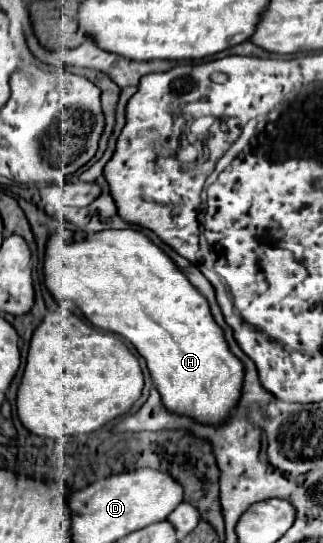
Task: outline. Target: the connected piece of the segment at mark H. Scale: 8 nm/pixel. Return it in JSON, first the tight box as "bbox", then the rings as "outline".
{"bbox":[44,228,242,424],"outline":[[[130,228],[102,230],[82,242],[62,244],[54,232],[46,242],[44,284],[58,302],[72,300],[90,324],[120,334],[132,342],[138,354],[146,360],[152,380],[170,410],[194,414],[196,420],[206,424],[222,422],[224,414],[230,414],[238,400],[238,386],[242,386],[242,362],[228,350],[222,328],[214,322],[206,298],[176,268],[172,258],[152,244],[148,236]]]}

